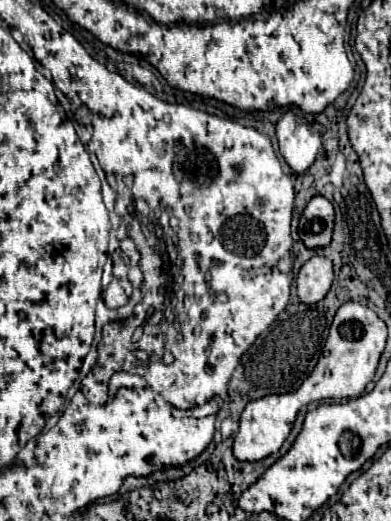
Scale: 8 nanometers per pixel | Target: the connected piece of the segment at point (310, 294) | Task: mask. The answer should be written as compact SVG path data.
M312 256L296 276L298 298L304 304L320 302L332 284L332 262L326 256Z

